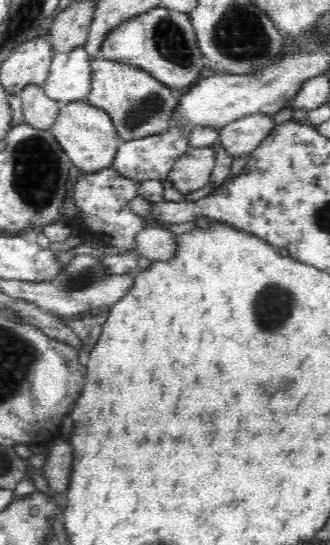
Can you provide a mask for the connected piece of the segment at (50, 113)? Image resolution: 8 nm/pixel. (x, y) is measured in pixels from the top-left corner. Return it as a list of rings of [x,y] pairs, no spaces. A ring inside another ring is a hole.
[[[29,85],[18,96],[22,102],[24,122],[31,128],[46,131],[56,122],[61,105],[46,97],[42,85]]]

